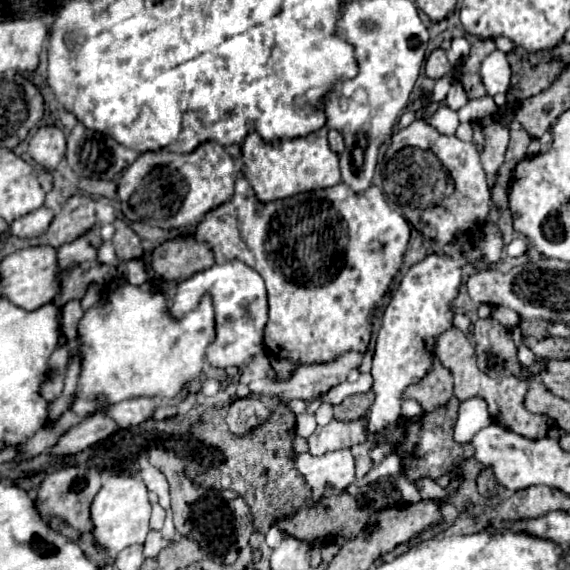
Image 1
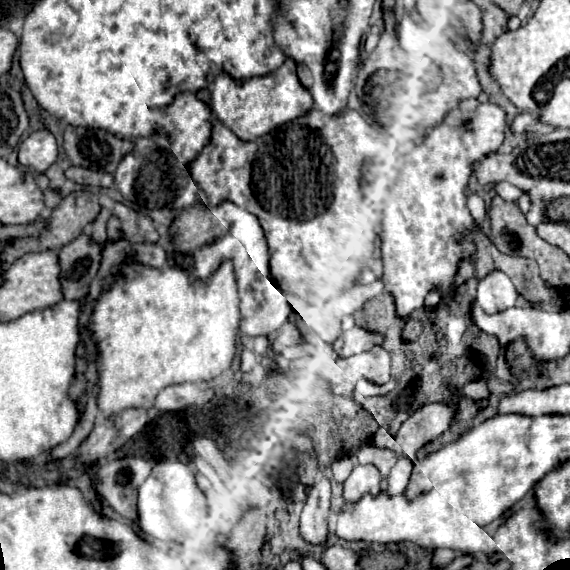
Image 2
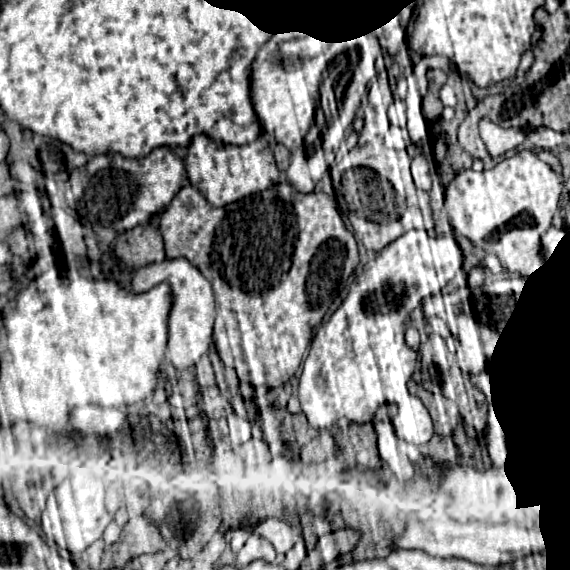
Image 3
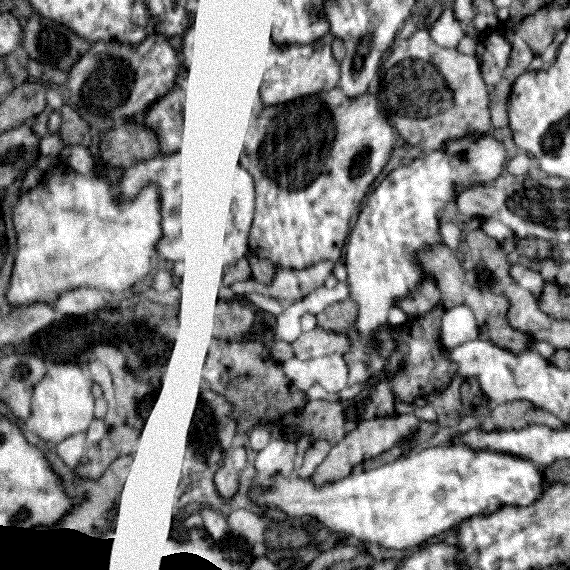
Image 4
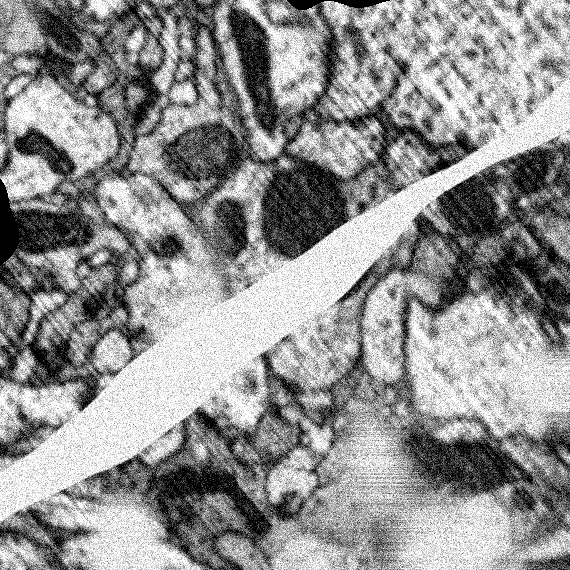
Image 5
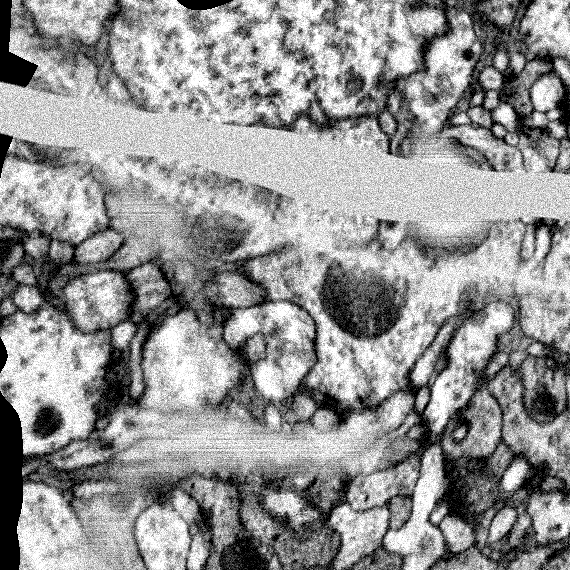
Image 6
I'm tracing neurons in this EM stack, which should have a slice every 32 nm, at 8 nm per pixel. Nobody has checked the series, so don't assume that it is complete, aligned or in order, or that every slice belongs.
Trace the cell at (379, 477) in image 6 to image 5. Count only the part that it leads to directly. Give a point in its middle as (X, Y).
(305, 459)

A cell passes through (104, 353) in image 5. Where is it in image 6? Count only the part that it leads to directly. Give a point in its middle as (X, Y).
(519, 471)

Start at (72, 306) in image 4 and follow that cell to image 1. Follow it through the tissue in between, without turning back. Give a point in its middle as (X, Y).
(130, 414)

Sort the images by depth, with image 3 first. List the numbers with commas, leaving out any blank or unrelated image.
3, 5, 2, 4, 1, 6

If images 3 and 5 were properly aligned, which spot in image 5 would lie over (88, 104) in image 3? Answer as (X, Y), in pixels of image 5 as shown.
(485, 93)

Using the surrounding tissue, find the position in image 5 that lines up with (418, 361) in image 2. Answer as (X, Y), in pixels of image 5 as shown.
(239, 484)

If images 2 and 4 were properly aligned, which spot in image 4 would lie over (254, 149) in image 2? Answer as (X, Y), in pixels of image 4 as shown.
(273, 113)

